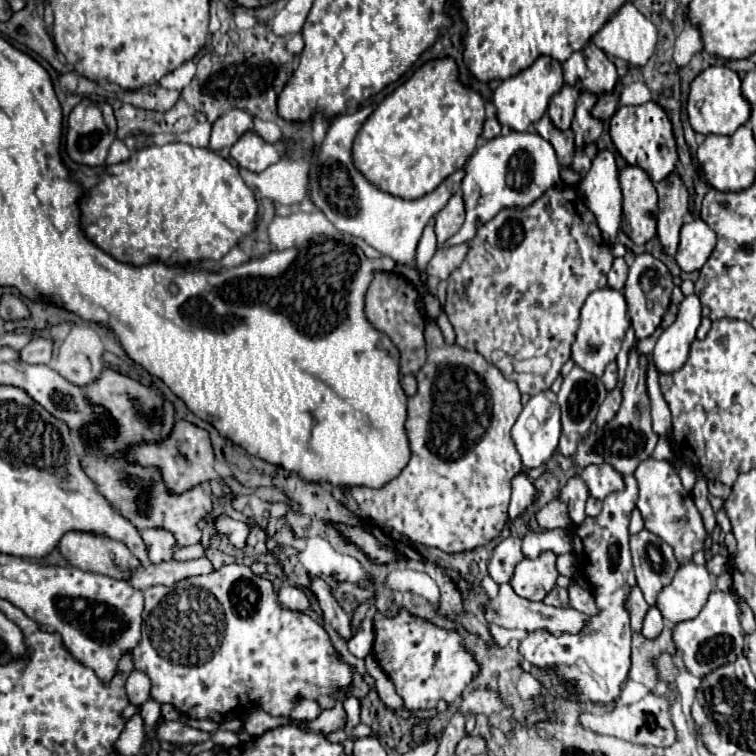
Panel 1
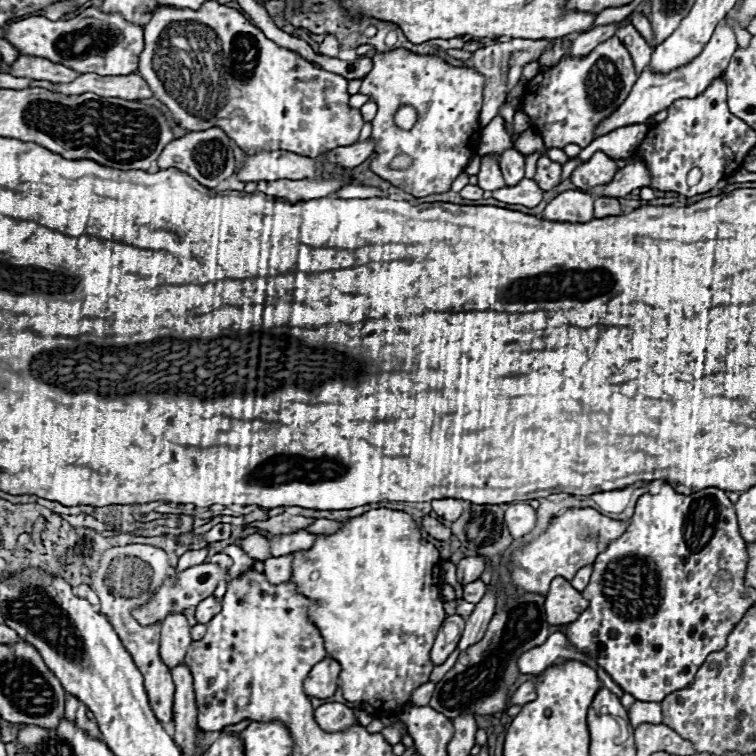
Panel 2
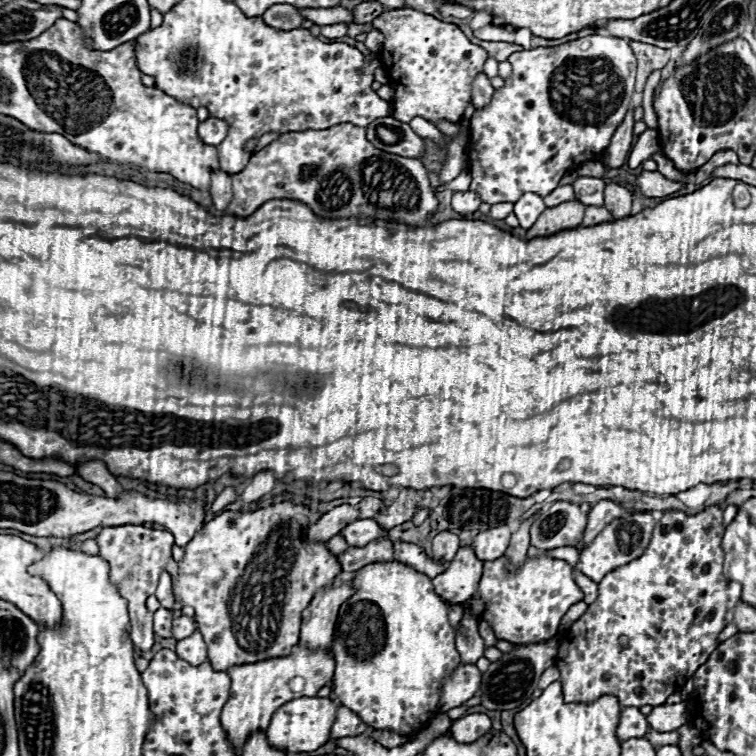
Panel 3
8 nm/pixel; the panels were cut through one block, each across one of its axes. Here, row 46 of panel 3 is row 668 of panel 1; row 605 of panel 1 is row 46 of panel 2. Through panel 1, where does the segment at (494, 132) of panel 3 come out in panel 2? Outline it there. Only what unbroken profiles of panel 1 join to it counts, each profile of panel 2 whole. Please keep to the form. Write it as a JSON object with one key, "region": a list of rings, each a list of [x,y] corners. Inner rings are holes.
{"region":[[[612,36],[580,60],[564,56],[554,66],[542,66],[540,72],[526,84],[522,110],[540,130],[546,148],[564,148],[566,144],[586,148],[594,140],[596,124],[624,102],[636,78],[638,74],[626,46]]]}

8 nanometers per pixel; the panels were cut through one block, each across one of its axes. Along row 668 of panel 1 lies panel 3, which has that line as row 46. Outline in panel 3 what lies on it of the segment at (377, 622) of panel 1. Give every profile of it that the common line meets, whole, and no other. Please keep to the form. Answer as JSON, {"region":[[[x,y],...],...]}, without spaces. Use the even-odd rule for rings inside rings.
{"region":[[[412,8],[384,12],[372,26],[384,34],[380,58],[390,78],[388,84],[394,88],[394,118],[410,122],[414,116],[422,116],[430,122],[440,118],[460,122],[464,108],[470,104],[470,82],[482,72],[488,52],[472,44],[458,26]]]}

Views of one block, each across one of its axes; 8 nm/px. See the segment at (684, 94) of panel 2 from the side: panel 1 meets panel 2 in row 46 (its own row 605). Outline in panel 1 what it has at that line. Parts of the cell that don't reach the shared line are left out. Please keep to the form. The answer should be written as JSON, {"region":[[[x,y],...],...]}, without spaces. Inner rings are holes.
{"region":[[[720,590],[710,592],[706,606],[700,610],[696,618],[678,622],[674,626],[672,640],[686,670],[698,678],[704,676],[704,672],[712,672],[712,668],[718,668],[720,664],[728,664],[736,660],[736,656],[746,646],[746,634],[740,626],[738,604],[732,592],[720,592]]]}

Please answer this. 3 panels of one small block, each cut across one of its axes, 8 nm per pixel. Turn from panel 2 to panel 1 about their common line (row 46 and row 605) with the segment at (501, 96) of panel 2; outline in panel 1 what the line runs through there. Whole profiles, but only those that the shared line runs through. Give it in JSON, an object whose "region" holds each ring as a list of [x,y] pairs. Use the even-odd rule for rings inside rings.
{"region":[[[500,584],[500,590],[494,598],[488,600],[488,604],[482,608],[484,618],[490,624],[502,626],[502,628],[522,628],[528,632],[534,632],[536,628],[548,628],[548,632],[580,632],[580,624],[588,620],[582,612],[576,612],[574,608],[554,608],[546,606],[542,602],[532,602],[516,596],[516,592],[510,588],[510,584]]]}

